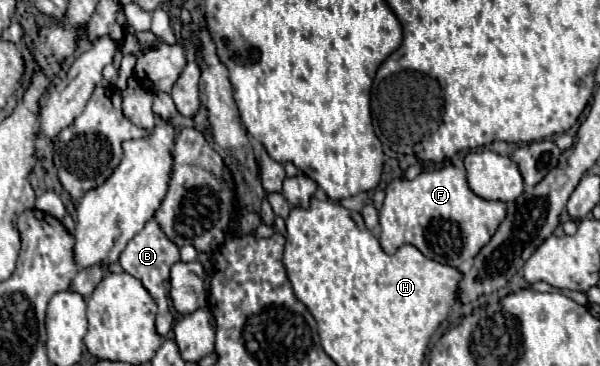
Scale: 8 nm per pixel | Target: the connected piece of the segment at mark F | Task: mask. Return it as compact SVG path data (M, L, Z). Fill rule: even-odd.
M456 166L422 172L414 180L396 178L384 188L384 192L386 198L380 210L380 244L384 252L394 254L400 246L412 244L426 258L452 268L460 268L464 262L470 262L494 236L506 216L506 204L476 196L468 188L466 172Z

